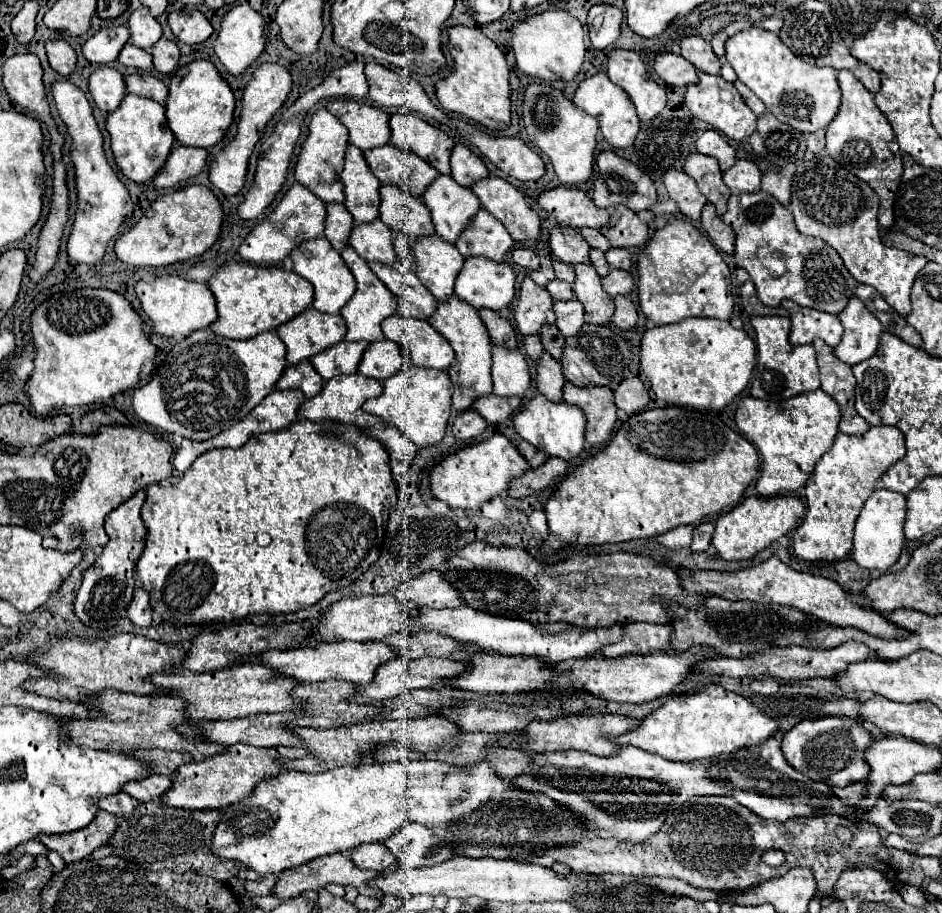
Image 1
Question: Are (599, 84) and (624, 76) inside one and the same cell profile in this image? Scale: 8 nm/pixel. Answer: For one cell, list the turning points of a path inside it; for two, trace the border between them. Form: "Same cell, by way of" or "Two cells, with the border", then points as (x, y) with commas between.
Two cells, with the border (606, 73), (613, 84), (620, 86), (629, 95), (630, 101), (634, 104), (634, 109), (636, 109), (637, 116), (641, 122)

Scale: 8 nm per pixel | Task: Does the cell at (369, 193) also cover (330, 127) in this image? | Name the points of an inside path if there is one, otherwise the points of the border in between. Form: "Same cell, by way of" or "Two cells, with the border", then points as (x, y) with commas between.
Two cells, with the border (344, 204), (346, 196), (343, 181), (341, 180), (340, 175), (345, 165), (345, 154), (347, 153), (347, 148), (349, 147), (350, 143)

